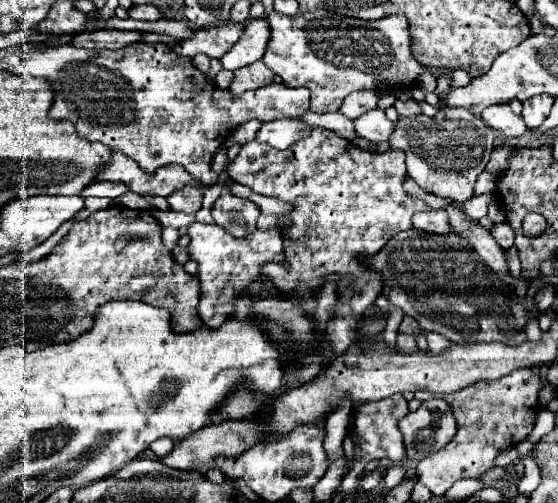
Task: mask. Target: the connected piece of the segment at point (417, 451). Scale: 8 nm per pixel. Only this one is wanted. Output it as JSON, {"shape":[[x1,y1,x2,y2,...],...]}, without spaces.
{"shape":[[443,398,421,402,419,410,409,412,399,422,399,428,405,438,407,458,415,462,441,450,457,432,451,406]]}

